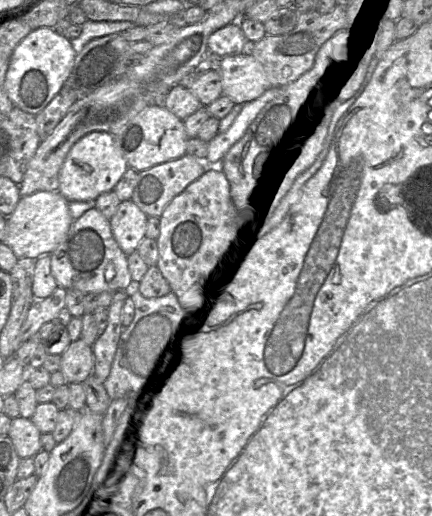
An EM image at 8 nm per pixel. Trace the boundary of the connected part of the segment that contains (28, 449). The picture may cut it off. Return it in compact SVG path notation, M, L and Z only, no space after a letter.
M16 417L11 421L8 431L18 456L22 458L33 458L41 451L41 432L29 418Z

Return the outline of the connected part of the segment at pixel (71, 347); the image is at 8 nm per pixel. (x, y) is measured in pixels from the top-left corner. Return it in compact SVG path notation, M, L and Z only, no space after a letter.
M82 339L71 342L61 354L59 371L63 374L66 384L84 382L94 370L92 346Z

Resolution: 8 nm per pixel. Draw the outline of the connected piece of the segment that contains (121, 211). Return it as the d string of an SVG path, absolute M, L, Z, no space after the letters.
M130 199L122 201L110 219L113 236L126 255L136 251L146 237L148 217Z

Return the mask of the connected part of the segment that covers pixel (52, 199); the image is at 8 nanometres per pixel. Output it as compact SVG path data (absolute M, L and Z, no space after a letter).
M39 191L31 195L21 196L19 202L16 205L15 210L13 211L11 215L7 217L5 237L4 237L3 243L5 243L9 248L11 248L11 250L13 251L13 253L15 254L15 256L18 258L20 262L23 262L25 265L31 265L31 286L32 286L32 264L33 262L37 258L43 255L50 255L65 240L68 234L68 231L70 229L70 226L74 221L70 215L68 204L69 204L69 201L66 200L65 197L63 197L59 192Z

